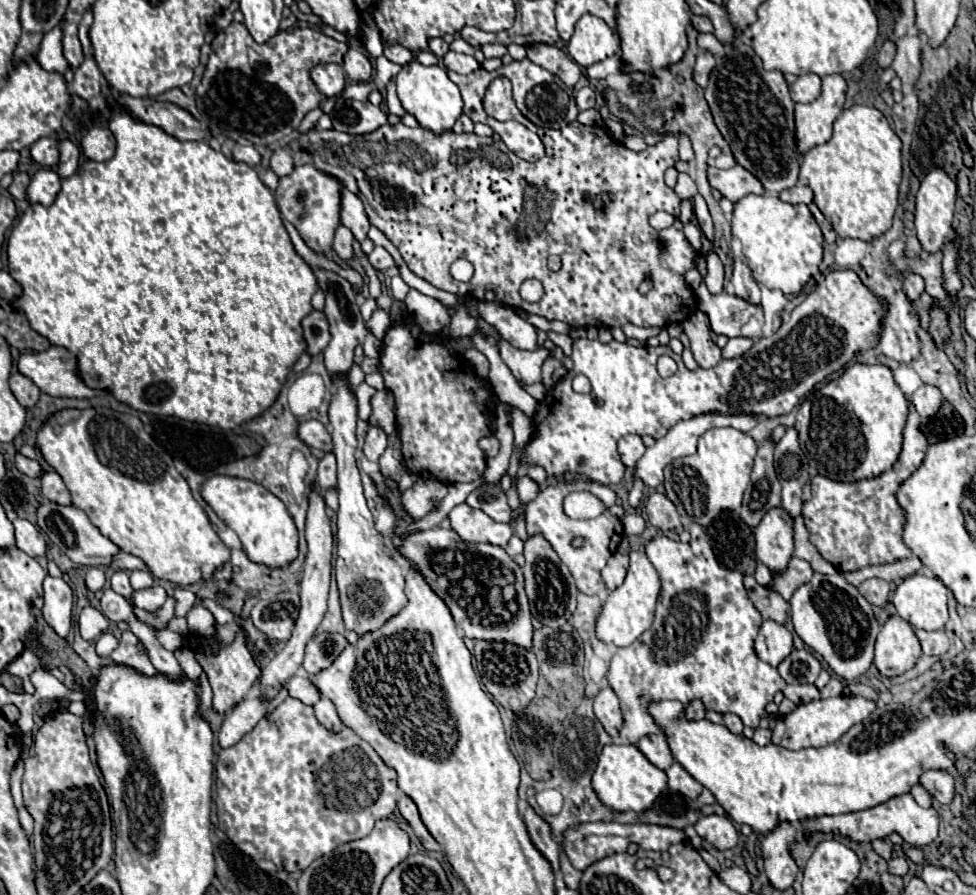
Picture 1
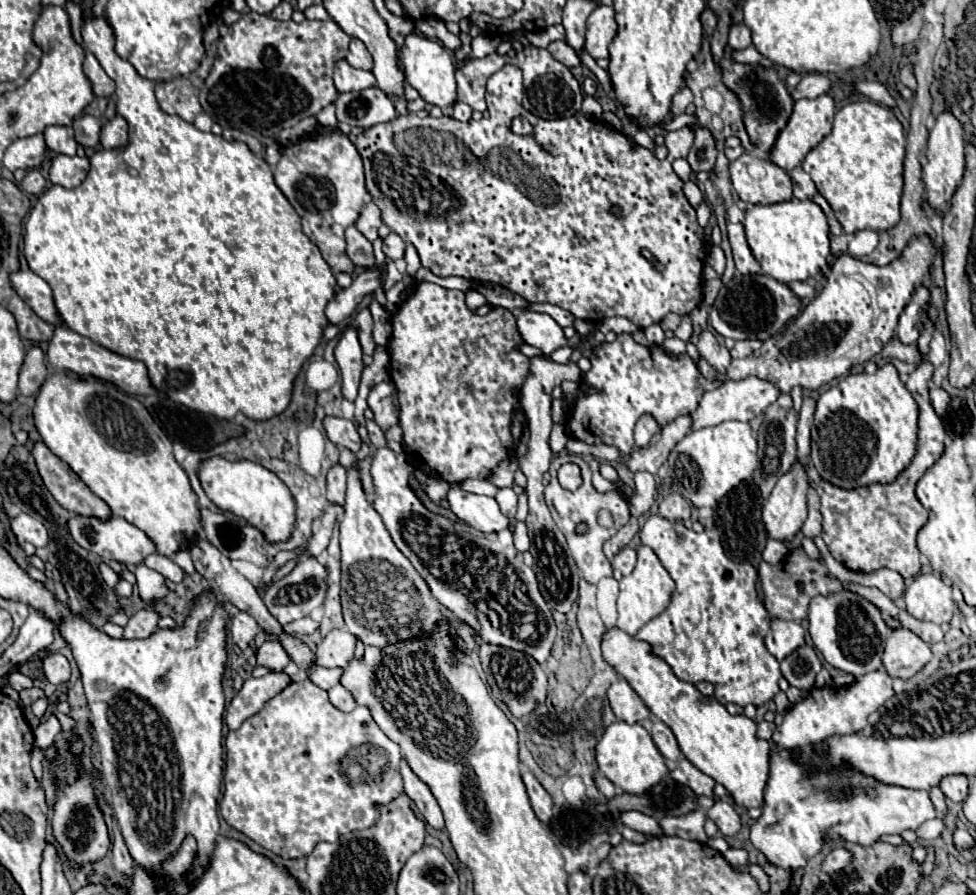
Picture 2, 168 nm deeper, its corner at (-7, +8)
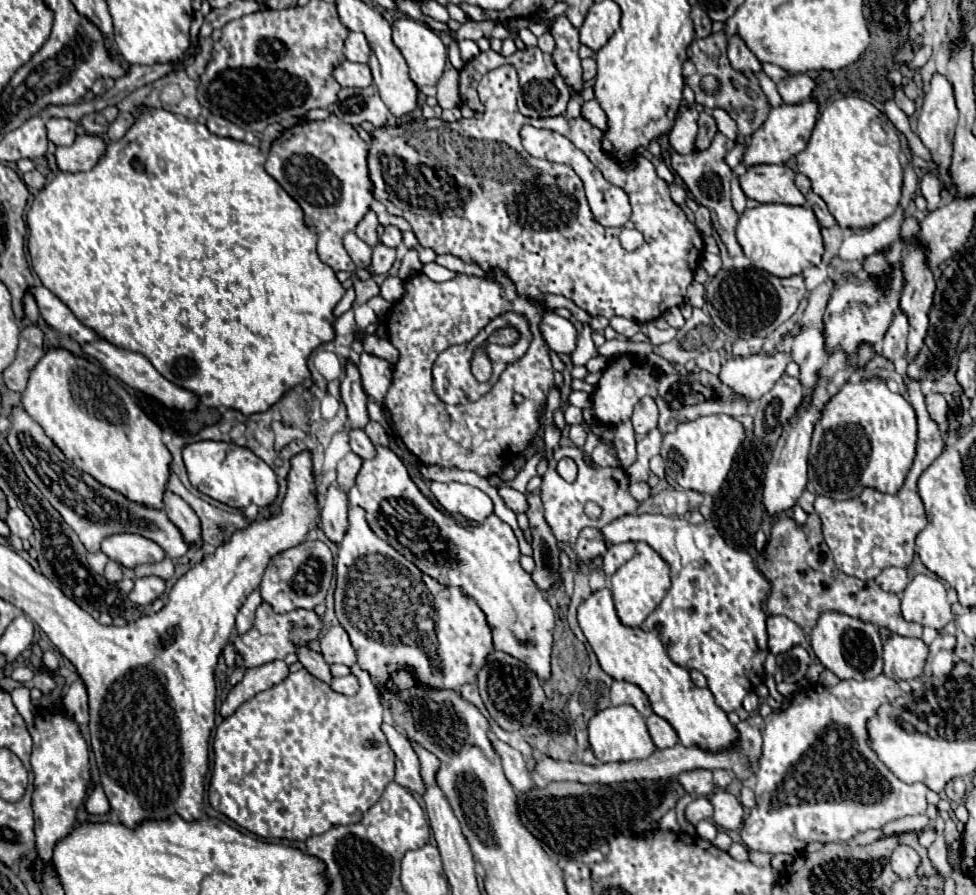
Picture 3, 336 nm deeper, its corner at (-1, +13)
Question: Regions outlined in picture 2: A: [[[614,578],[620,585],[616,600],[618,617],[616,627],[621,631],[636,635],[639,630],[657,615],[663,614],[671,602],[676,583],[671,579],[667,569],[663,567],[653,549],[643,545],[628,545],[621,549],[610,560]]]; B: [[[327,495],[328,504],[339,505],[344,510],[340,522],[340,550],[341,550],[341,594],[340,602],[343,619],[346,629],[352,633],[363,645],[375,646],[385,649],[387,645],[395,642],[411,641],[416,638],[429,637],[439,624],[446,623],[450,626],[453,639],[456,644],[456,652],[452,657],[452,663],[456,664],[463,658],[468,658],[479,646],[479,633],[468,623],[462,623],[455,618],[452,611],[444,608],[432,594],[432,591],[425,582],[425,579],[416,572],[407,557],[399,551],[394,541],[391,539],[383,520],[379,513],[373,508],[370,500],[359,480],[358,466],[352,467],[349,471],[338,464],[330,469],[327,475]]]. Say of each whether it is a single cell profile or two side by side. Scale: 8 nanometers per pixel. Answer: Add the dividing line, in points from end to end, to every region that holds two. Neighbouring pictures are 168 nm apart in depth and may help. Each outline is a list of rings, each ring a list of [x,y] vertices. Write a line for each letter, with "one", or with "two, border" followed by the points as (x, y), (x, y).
A: two, border (635, 546), (636, 563), (632, 570), (618, 582)
B: two, border (346, 471), (345, 490), (343, 508)

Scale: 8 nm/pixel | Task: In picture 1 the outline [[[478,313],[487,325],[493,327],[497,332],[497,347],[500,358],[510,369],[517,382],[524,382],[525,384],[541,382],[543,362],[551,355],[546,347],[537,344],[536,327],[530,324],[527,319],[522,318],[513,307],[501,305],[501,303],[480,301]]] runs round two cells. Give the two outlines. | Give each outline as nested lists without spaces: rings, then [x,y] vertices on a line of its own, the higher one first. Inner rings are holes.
[[[480,301],[478,313],[487,325],[493,327],[499,336],[508,341],[509,345],[524,351],[539,349],[536,327],[527,319],[522,318],[513,307],[501,305],[501,303]]]
[[[497,336],[499,355],[514,375],[517,382],[533,384],[541,382],[541,368],[550,355],[546,347],[539,346],[536,351],[524,351],[509,345],[502,336]]]

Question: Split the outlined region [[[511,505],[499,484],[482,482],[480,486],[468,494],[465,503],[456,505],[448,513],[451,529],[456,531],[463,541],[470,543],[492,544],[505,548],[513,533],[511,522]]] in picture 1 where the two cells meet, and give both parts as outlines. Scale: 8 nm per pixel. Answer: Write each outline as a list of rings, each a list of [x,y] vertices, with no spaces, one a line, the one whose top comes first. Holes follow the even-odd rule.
[[[482,482],[480,486],[468,494],[466,504],[474,509],[484,511],[494,521],[511,522],[511,505],[499,484]]]
[[[465,503],[456,505],[447,515],[451,529],[456,531],[463,541],[470,543],[492,544],[505,548],[513,533],[510,522],[494,521],[480,509],[474,509]]]

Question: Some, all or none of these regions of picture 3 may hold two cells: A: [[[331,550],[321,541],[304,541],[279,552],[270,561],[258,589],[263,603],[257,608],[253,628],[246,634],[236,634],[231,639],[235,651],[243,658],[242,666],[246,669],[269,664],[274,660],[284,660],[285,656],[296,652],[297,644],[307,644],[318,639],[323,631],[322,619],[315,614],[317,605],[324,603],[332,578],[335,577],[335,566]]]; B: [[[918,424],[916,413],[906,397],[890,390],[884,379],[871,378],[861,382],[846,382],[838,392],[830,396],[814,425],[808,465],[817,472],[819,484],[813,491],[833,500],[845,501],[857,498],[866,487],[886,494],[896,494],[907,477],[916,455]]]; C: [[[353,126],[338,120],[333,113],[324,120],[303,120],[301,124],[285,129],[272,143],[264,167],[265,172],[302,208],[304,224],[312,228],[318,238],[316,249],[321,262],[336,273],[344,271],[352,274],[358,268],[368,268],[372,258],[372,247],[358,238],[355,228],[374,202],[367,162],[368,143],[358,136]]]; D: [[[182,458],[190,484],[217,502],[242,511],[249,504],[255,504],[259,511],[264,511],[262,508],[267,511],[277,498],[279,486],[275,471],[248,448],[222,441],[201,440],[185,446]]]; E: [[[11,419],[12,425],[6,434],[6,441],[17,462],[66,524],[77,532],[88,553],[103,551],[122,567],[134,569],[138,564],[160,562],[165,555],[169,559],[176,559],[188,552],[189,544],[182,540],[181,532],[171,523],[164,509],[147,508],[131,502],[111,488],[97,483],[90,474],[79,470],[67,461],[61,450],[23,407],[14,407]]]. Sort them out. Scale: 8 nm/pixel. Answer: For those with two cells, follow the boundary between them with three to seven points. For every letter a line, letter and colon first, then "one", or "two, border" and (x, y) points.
A: two, border (263, 602), (277, 613), (293, 611), (299, 607), (313, 610)
B: one
C: two, border (354, 231), (347, 231), (342, 236), (342, 242), (350, 259), (357, 268)
D: one
E: two, border (101, 550), (100, 543), (108, 535), (128, 531), (152, 539), (165, 554)

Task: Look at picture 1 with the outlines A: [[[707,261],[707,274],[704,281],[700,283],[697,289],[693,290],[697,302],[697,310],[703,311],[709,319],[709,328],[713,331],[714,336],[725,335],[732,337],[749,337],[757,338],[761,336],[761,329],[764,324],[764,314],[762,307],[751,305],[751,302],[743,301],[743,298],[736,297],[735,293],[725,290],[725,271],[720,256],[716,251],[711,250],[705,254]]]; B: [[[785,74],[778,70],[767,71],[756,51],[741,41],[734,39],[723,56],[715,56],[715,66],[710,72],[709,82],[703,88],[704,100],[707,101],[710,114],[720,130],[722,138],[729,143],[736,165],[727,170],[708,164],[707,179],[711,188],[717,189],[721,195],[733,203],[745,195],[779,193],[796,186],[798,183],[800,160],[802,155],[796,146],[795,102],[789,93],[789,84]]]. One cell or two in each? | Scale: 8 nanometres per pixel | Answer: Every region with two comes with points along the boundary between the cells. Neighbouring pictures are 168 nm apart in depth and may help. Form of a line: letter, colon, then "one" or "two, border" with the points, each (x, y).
A: two, border (704, 281), (704, 284), (712, 292), (717, 293), (725, 290)
B: two, border (736, 164), (743, 166), (761, 184), (765, 193)

